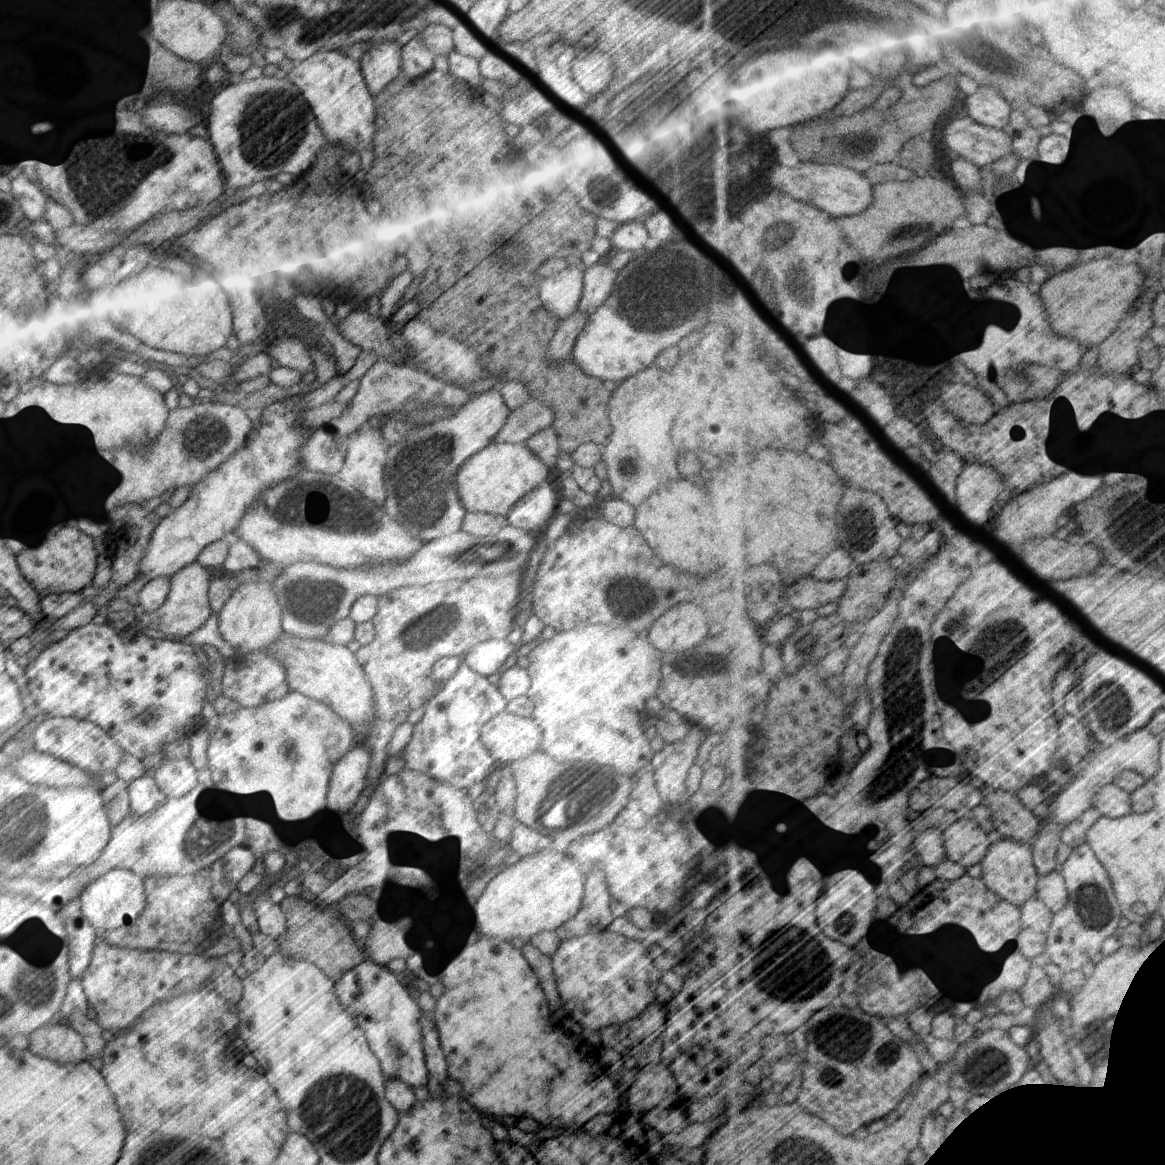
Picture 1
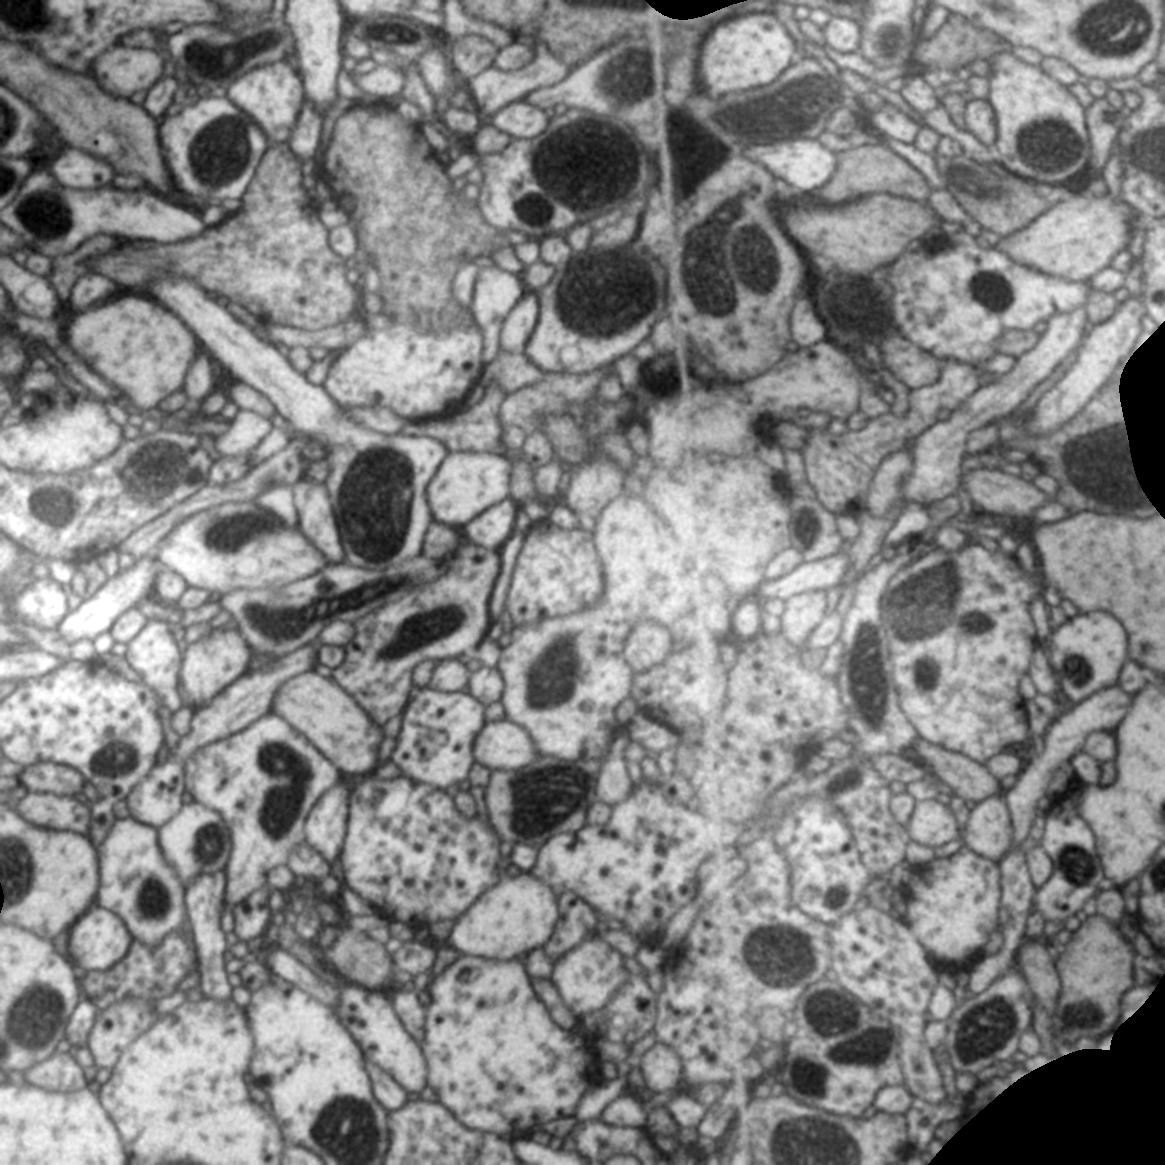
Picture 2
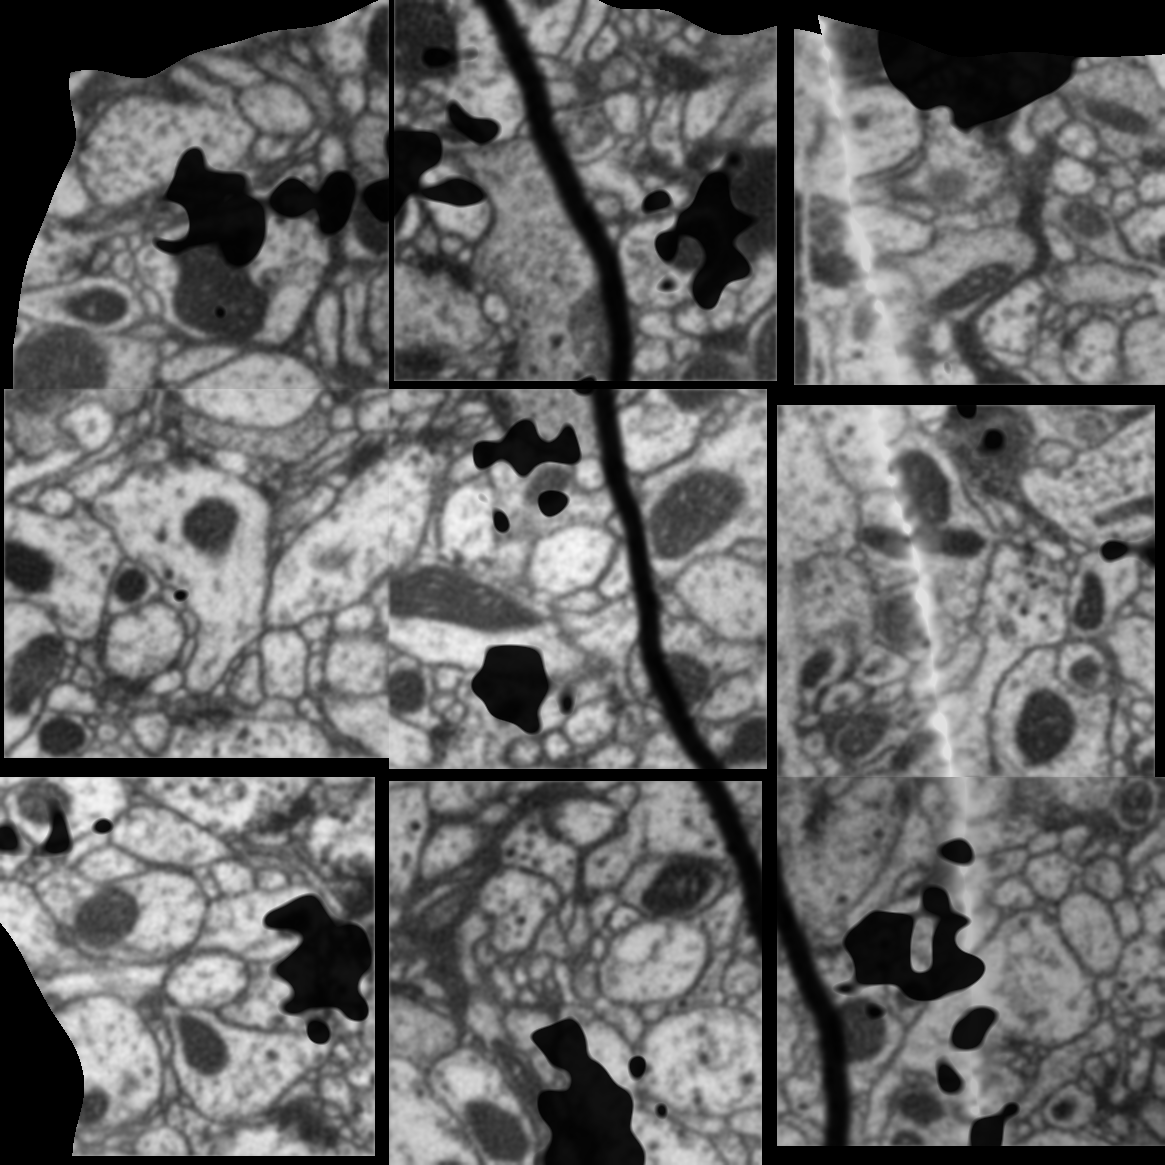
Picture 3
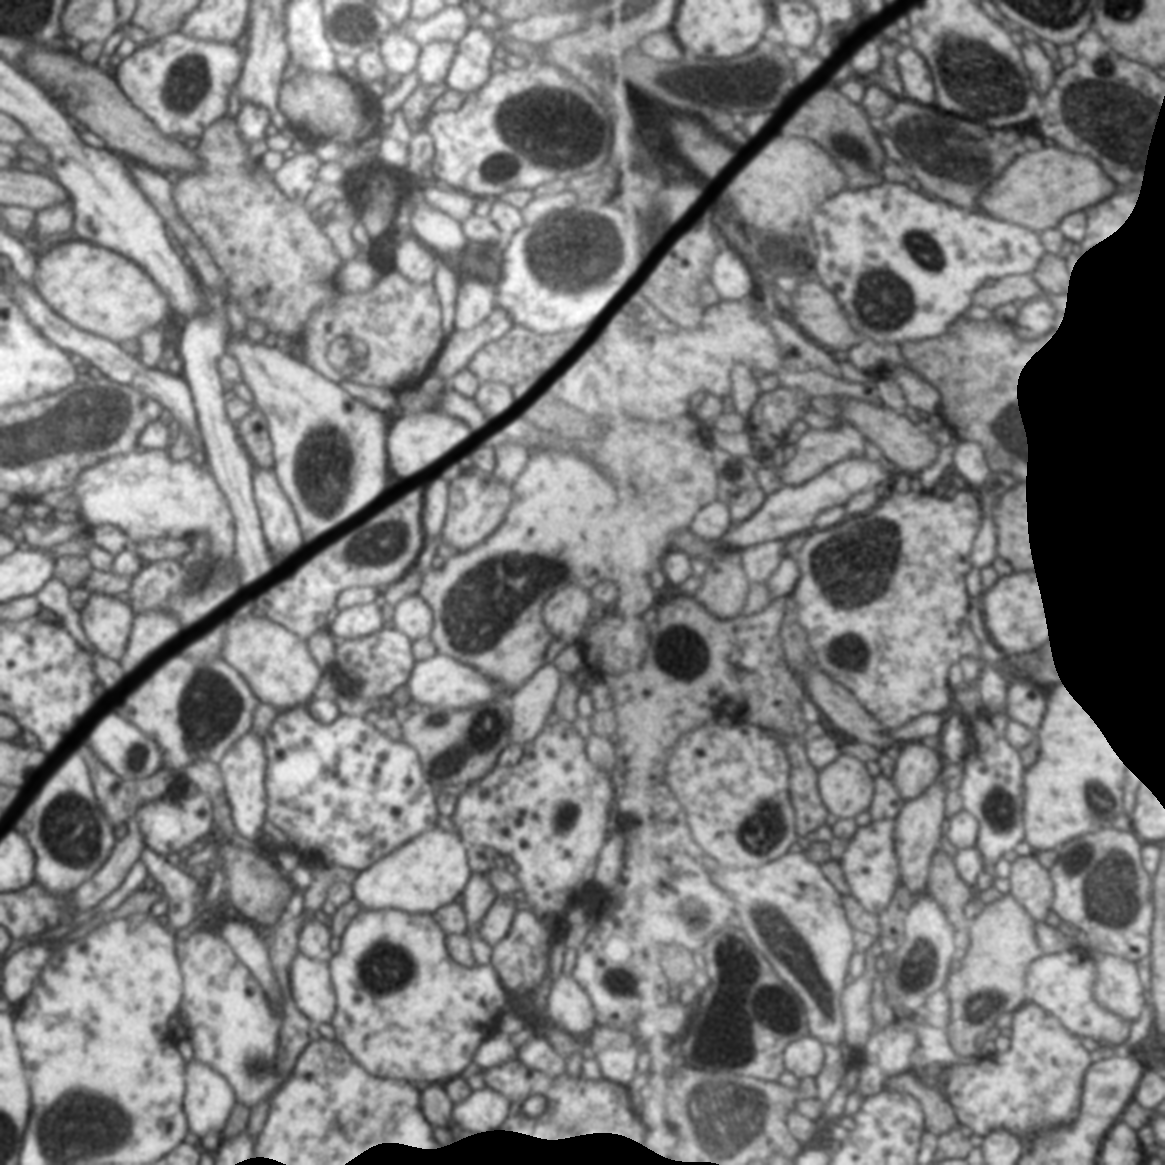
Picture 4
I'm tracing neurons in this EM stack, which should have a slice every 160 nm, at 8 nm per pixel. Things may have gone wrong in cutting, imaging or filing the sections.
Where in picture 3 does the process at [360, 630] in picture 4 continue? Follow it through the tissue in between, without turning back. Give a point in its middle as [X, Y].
[594, 721]

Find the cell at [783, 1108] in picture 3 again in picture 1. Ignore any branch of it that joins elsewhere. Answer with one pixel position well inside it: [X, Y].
[631, 1038]

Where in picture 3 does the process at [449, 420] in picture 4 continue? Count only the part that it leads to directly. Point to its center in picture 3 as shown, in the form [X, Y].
[569, 561]

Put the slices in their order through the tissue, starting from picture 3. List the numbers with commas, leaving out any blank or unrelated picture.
3, 1, 2, 4

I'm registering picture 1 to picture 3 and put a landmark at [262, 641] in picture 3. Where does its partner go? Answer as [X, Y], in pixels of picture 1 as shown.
[167, 565]

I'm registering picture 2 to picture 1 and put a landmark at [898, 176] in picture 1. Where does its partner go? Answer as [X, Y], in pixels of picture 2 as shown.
[836, 146]

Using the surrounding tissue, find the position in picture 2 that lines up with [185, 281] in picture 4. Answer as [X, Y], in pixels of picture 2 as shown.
[237, 335]

